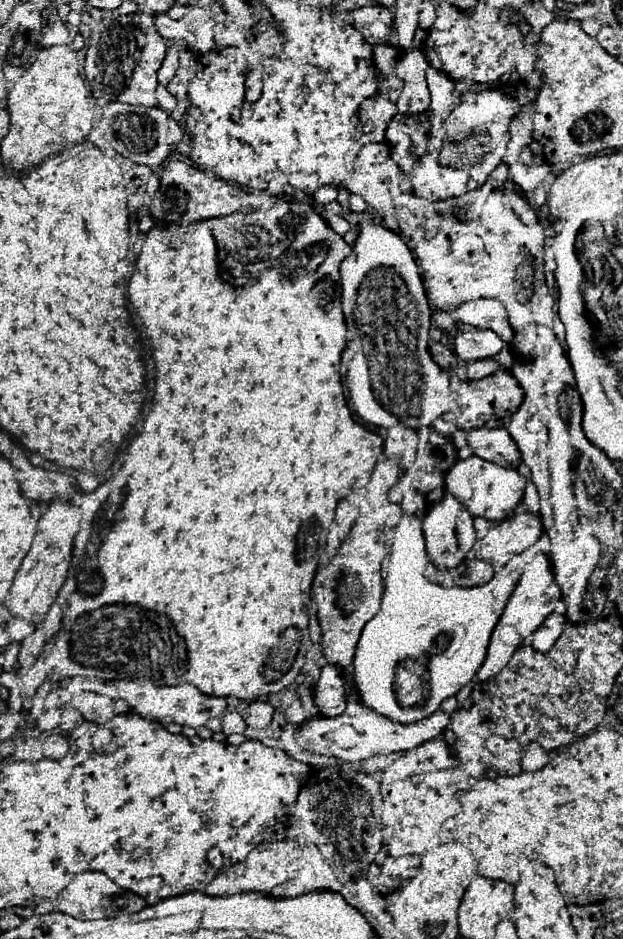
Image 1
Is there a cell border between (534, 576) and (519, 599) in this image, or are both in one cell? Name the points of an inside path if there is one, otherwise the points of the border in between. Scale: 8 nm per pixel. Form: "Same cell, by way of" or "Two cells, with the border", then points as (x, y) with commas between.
Same cell, by way of (527, 587)

